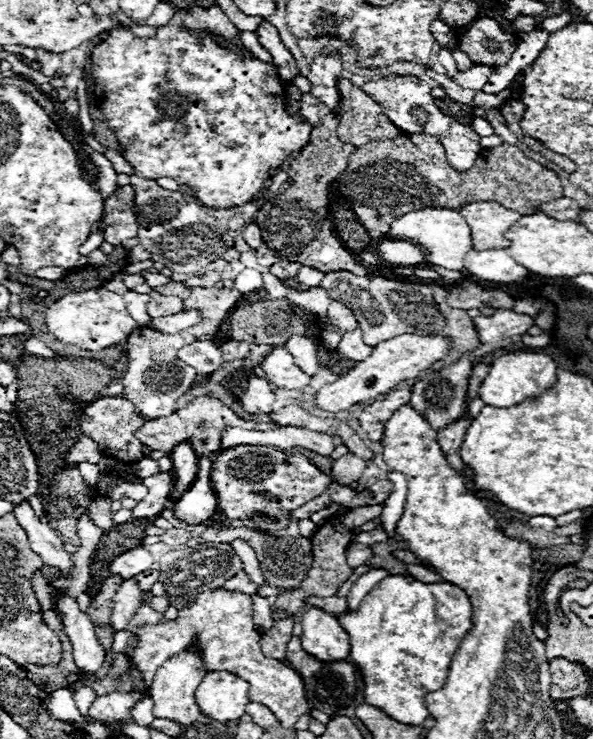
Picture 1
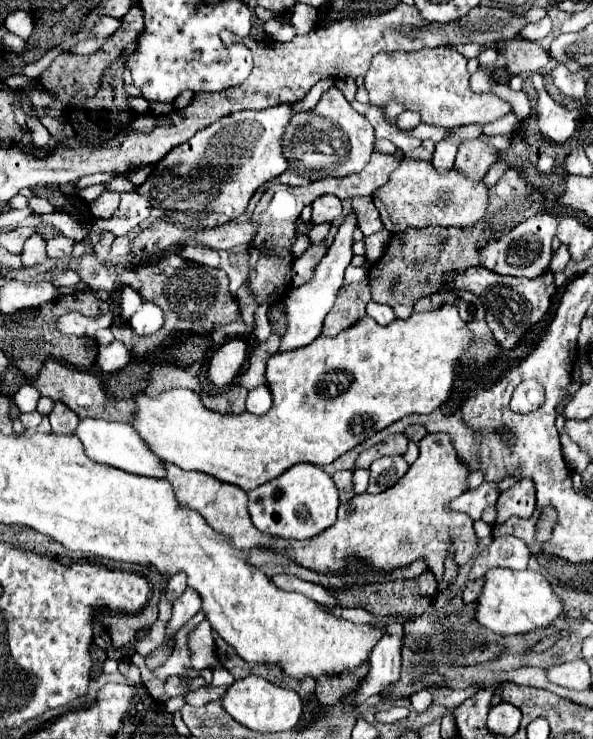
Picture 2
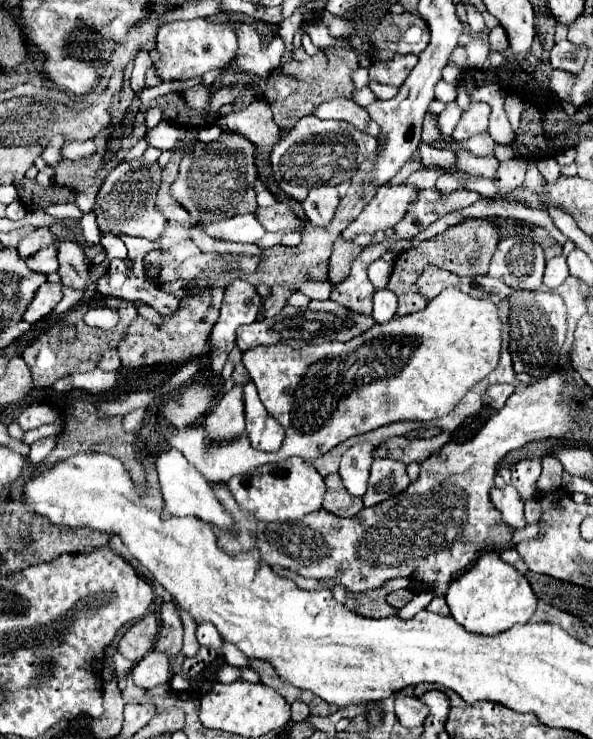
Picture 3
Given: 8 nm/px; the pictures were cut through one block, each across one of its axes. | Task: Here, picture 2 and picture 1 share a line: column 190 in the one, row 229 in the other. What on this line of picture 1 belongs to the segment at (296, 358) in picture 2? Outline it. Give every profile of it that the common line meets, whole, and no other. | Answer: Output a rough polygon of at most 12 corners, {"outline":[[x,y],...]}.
{"outline":[[424,208],[392,222],[392,238],[426,250],[427,262],[463,271],[474,248],[452,208]]}

